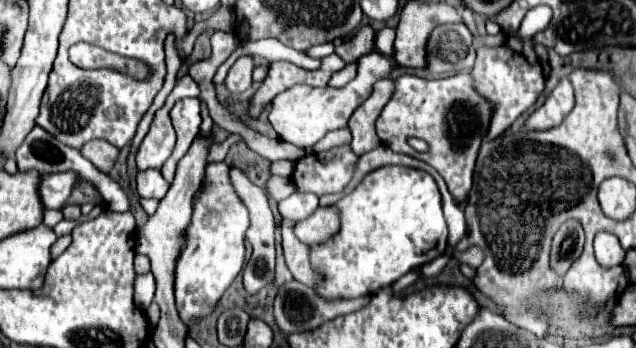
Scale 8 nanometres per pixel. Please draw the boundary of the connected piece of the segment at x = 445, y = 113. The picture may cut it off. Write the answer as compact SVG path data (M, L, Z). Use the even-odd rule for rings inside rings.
M467 72L443 80L425 80L405 74L395 80L395 94L377 118L377 136L391 150L415 156L433 166L447 182L455 202L465 202L471 190L475 158L489 128L491 110L493 106L475 92ZM411 136L427 140L429 152L419 154L411 150L407 144L407 138Z

